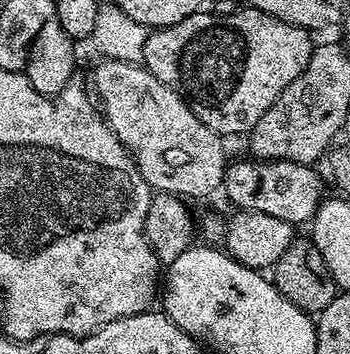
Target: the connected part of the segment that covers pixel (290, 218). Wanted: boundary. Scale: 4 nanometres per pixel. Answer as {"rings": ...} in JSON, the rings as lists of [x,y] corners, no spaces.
{"rings":[[[255,157],[247,158],[241,163],[229,162],[224,173],[222,191],[223,194],[228,194],[233,208],[270,213],[270,217],[278,217],[278,221],[286,221],[293,225],[307,224],[315,217],[326,195],[324,183],[320,180],[315,166],[281,159],[261,161]]]}

